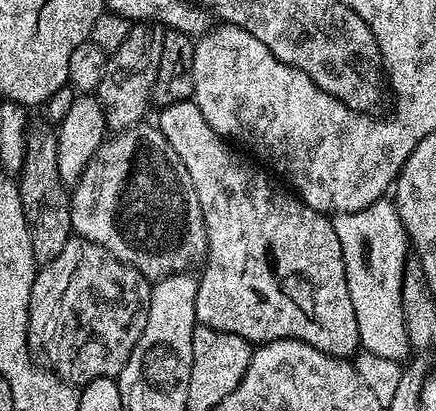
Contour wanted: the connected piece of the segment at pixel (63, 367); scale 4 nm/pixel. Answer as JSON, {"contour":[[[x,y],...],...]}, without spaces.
{"contour":[[[72,237],[65,249],[36,270],[29,297],[27,345],[32,356],[44,359],[46,366],[65,383],[82,385],[94,379],[115,379],[125,369],[133,345],[145,329],[152,284],[135,267],[121,262],[113,253],[88,239]]]}

